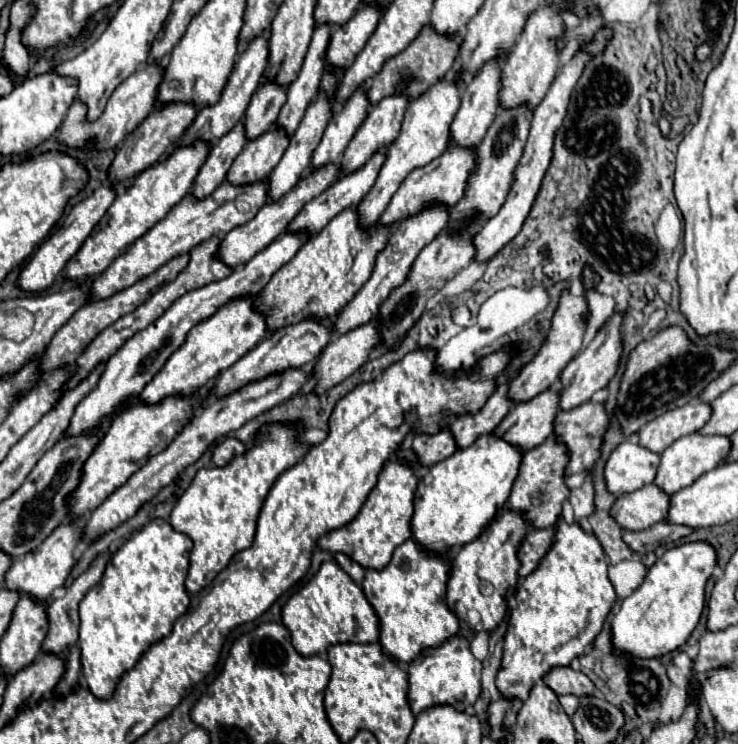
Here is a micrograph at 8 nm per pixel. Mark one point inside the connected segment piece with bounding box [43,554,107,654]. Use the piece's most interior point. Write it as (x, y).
(64, 622)

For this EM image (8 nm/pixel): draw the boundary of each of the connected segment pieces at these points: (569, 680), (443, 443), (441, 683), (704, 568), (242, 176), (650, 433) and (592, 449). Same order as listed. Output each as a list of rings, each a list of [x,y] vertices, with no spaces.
[[[569,666],[567,668],[553,668],[543,680],[557,696],[573,694],[577,698],[583,698],[583,696],[595,694],[593,682],[589,682],[589,678],[583,672],[575,672]]]
[[[445,426],[437,434],[417,434],[413,450],[419,454],[421,464],[437,464],[457,450],[457,442],[449,426]]]
[[[451,636],[439,648],[425,648],[407,664],[409,704],[413,714],[419,714],[433,704],[455,704],[459,710],[465,710],[471,700],[479,698],[481,668],[481,662],[473,656],[469,642],[463,636]]]
[[[687,542],[667,550],[649,568],[645,582],[619,604],[611,622],[613,652],[633,654],[637,658],[659,658],[681,648],[701,618],[705,606],[705,584],[715,564],[715,548],[707,542]]]
[[[273,124],[265,134],[249,140],[241,154],[235,158],[231,170],[227,172],[227,180],[233,184],[249,184],[261,178],[267,178],[271,170],[281,160],[283,152],[289,146],[289,134],[283,126]]]
[[[701,400],[689,402],[689,406],[681,406],[677,410],[669,410],[669,414],[661,414],[661,418],[655,418],[639,430],[639,444],[653,452],[663,452],[677,438],[699,432],[701,426],[709,422],[711,412],[711,404]]]
[[[583,402],[581,406],[573,408],[573,410],[561,410],[557,414],[555,420],[555,434],[559,436],[559,440],[563,444],[567,444],[569,452],[571,452],[571,460],[569,466],[565,470],[565,474],[577,474],[583,470],[591,470],[595,466],[595,462],[601,456],[601,446],[603,446],[603,436],[609,428],[609,414],[605,410],[605,402]]]

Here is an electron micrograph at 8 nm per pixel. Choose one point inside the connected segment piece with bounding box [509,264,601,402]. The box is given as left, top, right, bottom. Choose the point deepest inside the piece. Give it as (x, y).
(565, 338)

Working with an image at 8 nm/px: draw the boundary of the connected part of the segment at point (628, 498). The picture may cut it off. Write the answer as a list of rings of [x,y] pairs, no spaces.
[[[647,484],[631,494],[621,494],[611,508],[613,518],[627,530],[645,530],[661,520],[669,512],[669,494],[657,484]]]

